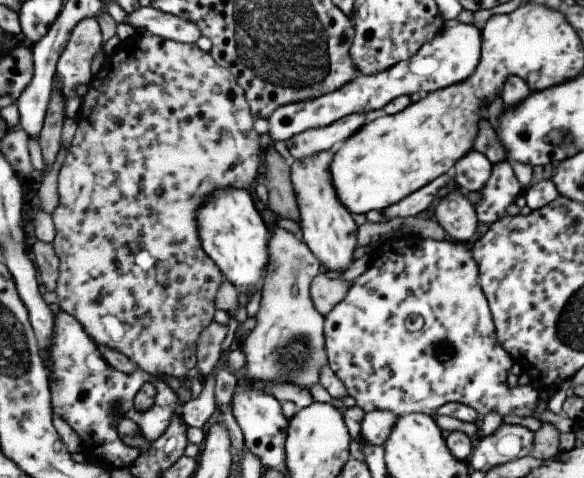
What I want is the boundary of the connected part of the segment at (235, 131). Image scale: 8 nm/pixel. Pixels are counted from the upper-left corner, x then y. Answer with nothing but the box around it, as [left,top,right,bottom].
[50,32,262,379]

